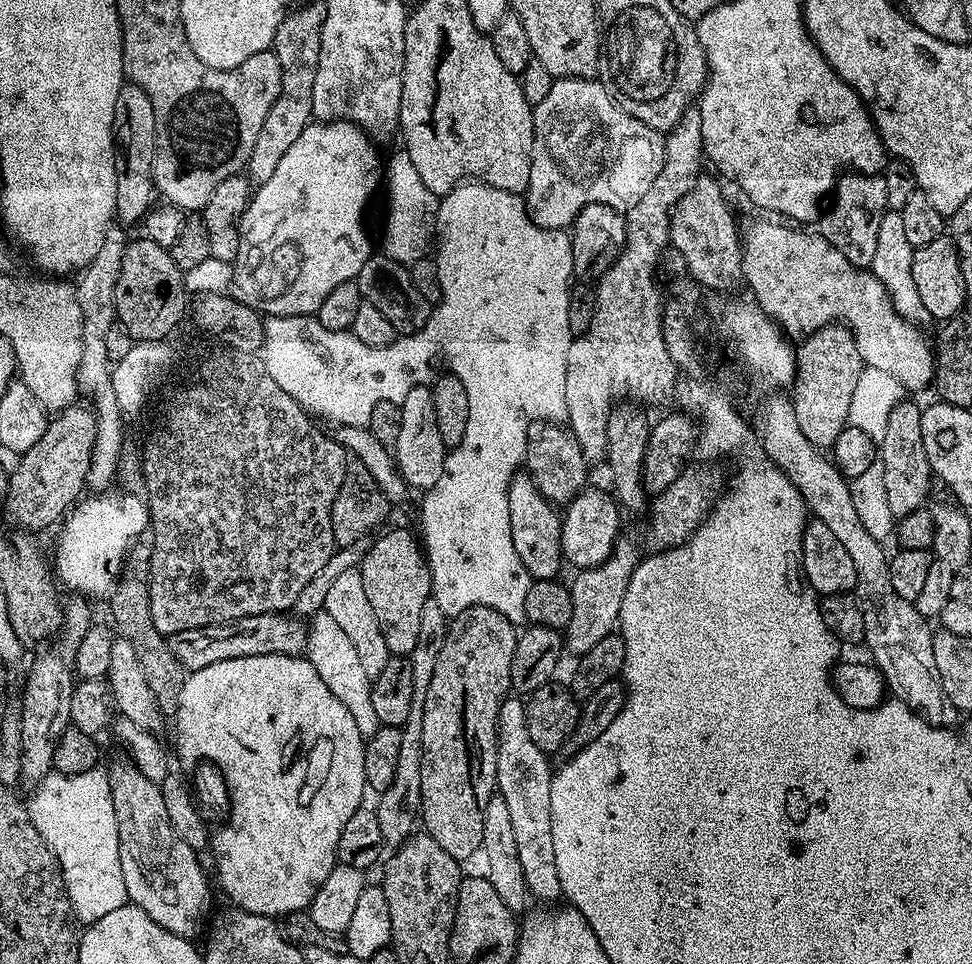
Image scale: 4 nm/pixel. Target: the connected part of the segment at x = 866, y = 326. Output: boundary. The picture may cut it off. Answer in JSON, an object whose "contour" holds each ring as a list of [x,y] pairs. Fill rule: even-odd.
{"contour":[[[756,220],[742,232],[744,249],[744,279],[752,287],[755,303],[767,316],[772,317],[785,333],[793,332],[796,338],[809,336],[827,324],[842,323],[848,325],[854,334],[854,342],[858,342],[858,354],[862,354],[865,365],[869,369],[891,374],[898,381],[901,389],[909,388],[912,392],[920,392],[931,385],[934,380],[934,348],[923,336],[921,329],[909,320],[903,320],[894,310],[890,302],[890,294],[886,294],[886,286],[878,282],[878,278],[867,268],[856,268],[819,231],[803,232],[803,227],[789,226],[784,222],[771,224],[768,220]]]}

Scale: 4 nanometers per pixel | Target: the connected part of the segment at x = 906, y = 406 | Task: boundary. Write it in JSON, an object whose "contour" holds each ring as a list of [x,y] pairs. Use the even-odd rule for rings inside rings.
{"contour":[[[908,398],[901,399],[898,406],[891,410],[886,433],[878,442],[878,462],[883,470],[886,498],[889,499],[892,516],[898,520],[923,507],[931,491],[931,468],[922,441],[922,412],[923,409]]]}

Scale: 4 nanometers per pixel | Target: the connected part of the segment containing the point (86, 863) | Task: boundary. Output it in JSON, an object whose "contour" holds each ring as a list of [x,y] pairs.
{"contour":[[[97,766],[86,770],[85,773],[67,776],[53,770],[35,785],[33,792],[36,793],[26,800],[28,817],[34,822],[38,834],[42,834],[46,846],[54,853],[56,861],[60,864],[64,885],[77,921],[84,926],[93,924],[105,914],[118,910],[118,906],[129,903],[126,882],[122,882],[122,862],[118,854],[118,822],[114,814],[107,771]]]}

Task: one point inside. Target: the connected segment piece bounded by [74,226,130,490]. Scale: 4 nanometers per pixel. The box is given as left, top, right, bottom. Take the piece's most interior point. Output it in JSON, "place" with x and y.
{"place":[95,291]}

